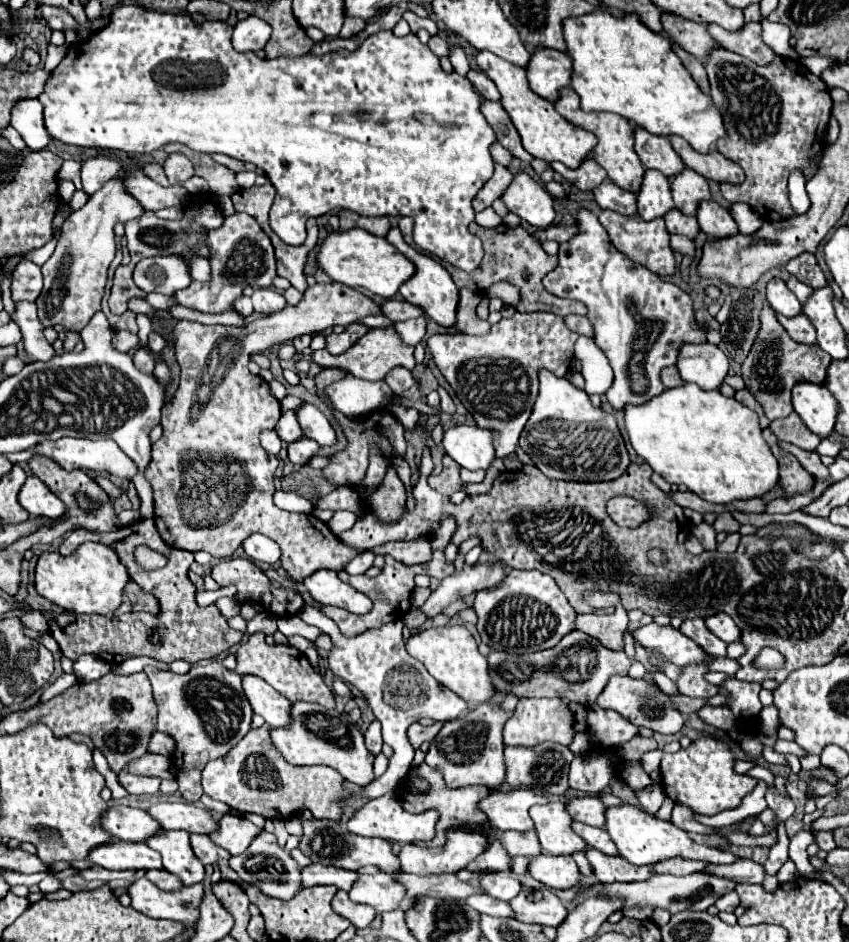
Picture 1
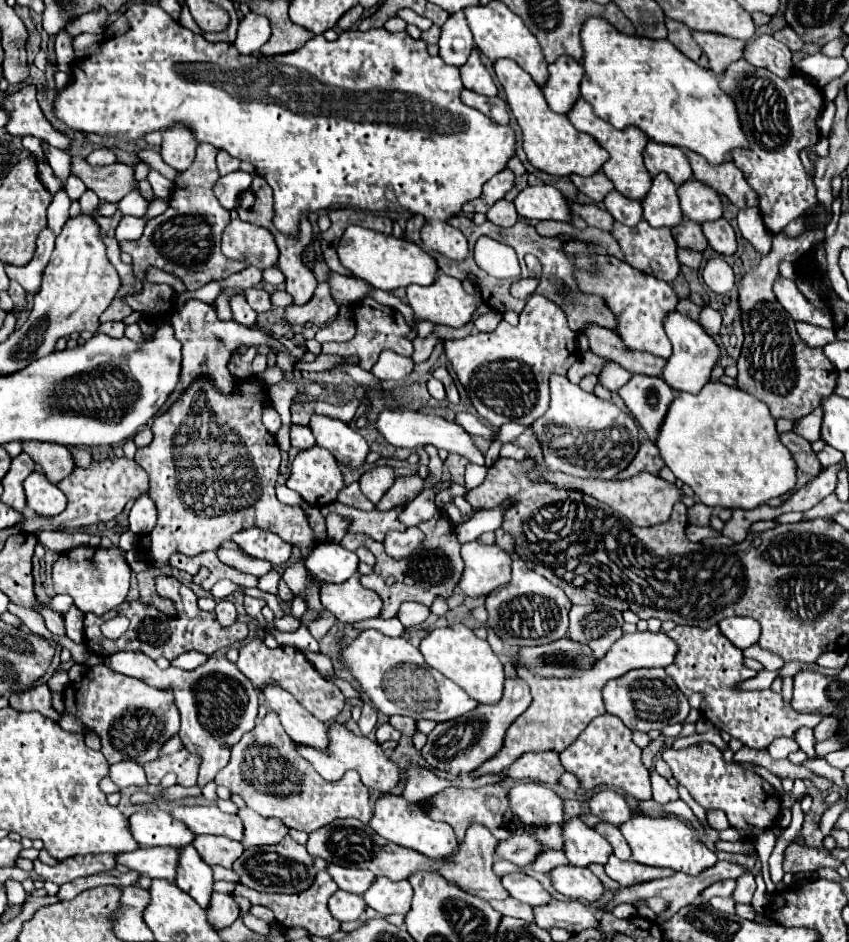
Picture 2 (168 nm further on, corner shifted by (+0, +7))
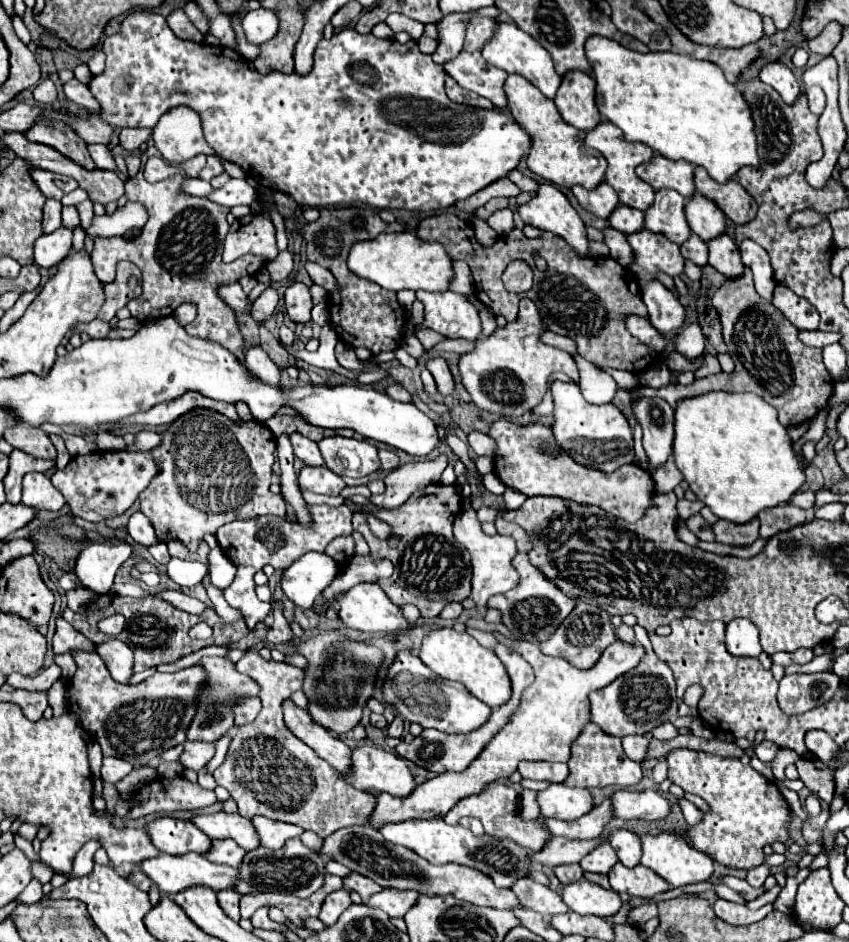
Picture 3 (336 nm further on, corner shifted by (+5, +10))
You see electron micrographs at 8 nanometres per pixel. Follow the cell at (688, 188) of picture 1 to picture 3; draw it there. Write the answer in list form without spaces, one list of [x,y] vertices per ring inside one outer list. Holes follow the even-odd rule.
[[[699,192],[687,202],[685,214],[691,226],[691,232],[697,234],[703,242],[719,238],[721,234],[727,232],[725,214],[717,210],[717,206],[709,198],[705,200],[705,196],[701,196]]]

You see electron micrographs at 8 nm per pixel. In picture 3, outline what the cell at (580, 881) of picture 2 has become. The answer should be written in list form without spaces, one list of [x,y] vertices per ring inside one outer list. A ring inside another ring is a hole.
[[[585,878],[563,888],[563,902],[577,914],[601,918],[615,916],[623,904],[619,894],[587,882]]]

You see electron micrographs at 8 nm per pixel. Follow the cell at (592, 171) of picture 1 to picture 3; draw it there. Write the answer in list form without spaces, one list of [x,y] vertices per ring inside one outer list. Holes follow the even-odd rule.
[[[599,184],[595,190],[585,190],[581,186],[573,186],[573,194],[577,202],[597,218],[607,220],[609,214],[619,206],[617,192],[609,184]]]

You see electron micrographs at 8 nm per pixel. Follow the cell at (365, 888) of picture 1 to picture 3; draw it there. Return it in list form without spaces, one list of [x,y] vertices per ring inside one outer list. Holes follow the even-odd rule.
[[[385,888],[377,894],[373,894],[369,898],[369,906],[371,908],[379,908],[383,912],[387,912],[391,918],[403,918],[413,904],[417,904],[419,892],[415,890],[393,890],[393,888]]]

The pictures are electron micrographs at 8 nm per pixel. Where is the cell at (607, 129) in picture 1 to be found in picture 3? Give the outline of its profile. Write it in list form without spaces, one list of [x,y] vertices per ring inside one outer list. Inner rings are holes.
[[[603,120],[601,126],[597,126],[597,128],[593,128],[591,132],[587,132],[585,144],[587,144],[589,148],[599,150],[599,152],[605,156],[605,160],[609,162],[605,182],[617,190],[619,202],[621,202],[623,206],[637,208],[637,210],[647,210],[647,208],[653,204],[655,190],[635,174],[635,168],[637,168],[639,164],[651,162],[653,150],[649,150],[649,146],[641,146],[641,142],[627,142],[625,136],[621,134],[621,130],[617,130],[617,126],[613,126],[613,124],[607,122],[607,120]]]

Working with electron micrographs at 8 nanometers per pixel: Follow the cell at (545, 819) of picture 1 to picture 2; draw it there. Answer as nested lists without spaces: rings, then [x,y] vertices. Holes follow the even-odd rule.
[[[580,817],[568,819],[560,825],[564,837],[564,853],[570,863],[586,867],[590,863],[604,865],[612,853],[610,843],[590,829]]]

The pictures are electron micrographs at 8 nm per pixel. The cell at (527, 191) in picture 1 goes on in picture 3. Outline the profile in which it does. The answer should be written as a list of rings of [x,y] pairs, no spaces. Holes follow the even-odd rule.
[[[541,184],[537,196],[523,204],[519,208],[519,214],[525,224],[561,236],[573,250],[577,250],[579,256],[589,258],[585,224],[559,188],[551,184]]]

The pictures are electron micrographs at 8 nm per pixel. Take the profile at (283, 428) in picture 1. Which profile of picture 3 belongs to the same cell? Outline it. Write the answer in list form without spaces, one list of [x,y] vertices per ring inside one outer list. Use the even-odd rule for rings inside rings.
[[[291,434],[291,444],[293,444],[293,452],[295,456],[305,464],[305,466],[325,466],[325,460],[319,452],[317,442],[301,436],[301,434]]]

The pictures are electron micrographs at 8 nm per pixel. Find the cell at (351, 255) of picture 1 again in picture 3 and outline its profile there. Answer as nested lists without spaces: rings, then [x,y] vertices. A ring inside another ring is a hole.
[[[379,234],[371,242],[357,242],[349,252],[349,268],[367,278],[385,290],[427,290],[427,292],[445,292],[453,280],[453,260],[445,248],[437,242],[423,242],[415,234]]]

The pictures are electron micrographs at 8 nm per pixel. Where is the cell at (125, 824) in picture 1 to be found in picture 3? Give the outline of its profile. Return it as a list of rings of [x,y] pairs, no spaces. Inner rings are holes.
[[[167,816],[153,820],[147,826],[147,834],[151,836],[153,844],[161,852],[173,854],[173,856],[183,856],[187,852],[205,854],[209,852],[209,846],[211,846],[211,838],[205,832],[197,830],[193,822],[167,818]]]

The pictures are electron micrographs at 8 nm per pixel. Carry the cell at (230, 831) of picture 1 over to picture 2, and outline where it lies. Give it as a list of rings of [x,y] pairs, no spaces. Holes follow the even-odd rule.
[[[240,809],[238,811],[242,823],[244,823],[244,839],[242,839],[242,847],[250,849],[256,845],[274,845],[280,843],[282,837],[288,833],[288,827],[278,821],[278,819],[266,819],[258,813],[254,813],[252,809]]]

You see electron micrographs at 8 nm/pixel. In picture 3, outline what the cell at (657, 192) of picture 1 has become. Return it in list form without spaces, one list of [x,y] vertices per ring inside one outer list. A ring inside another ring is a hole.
[[[659,190],[655,194],[655,204],[645,212],[645,226],[681,246],[691,234],[685,218],[685,198],[675,190]]]

